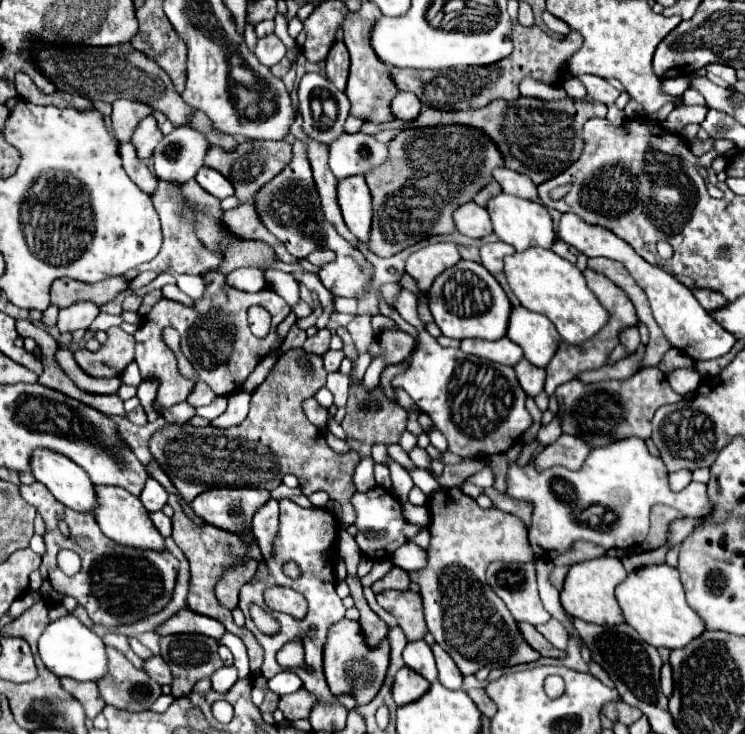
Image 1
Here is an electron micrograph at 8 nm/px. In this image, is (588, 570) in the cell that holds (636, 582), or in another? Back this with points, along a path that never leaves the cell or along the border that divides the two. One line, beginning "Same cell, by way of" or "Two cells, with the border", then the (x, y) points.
Two cells, with the border (625, 622), (623, 610), (621, 609), (621, 606), (619, 605), (619, 602), (617, 601), (615, 595), (615, 589), (627, 578), (628, 574)

